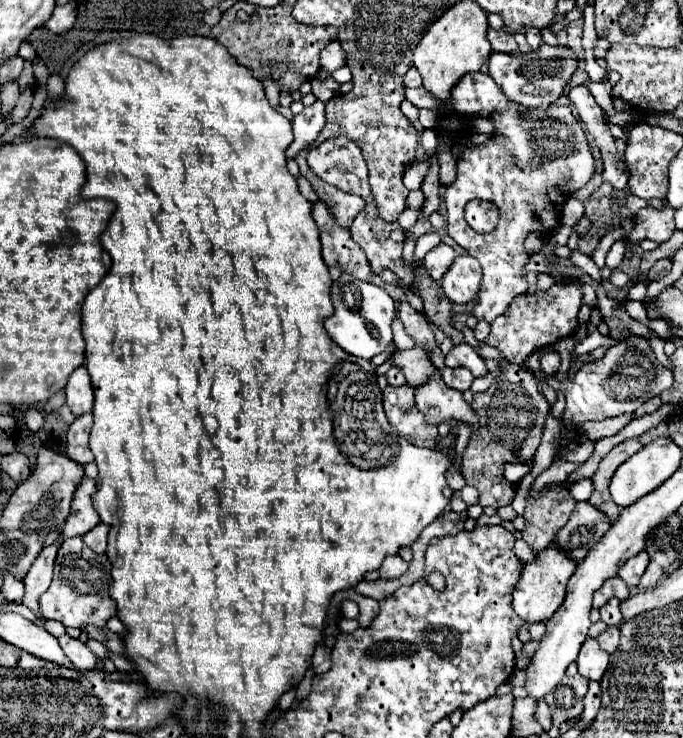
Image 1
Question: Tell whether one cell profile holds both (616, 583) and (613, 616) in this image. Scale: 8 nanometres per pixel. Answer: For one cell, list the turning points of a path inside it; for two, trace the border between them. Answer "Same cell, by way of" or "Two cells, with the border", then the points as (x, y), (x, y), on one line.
Two cells, with the border (599, 609), (601, 609), (611, 598), (616, 598), (620, 602)

